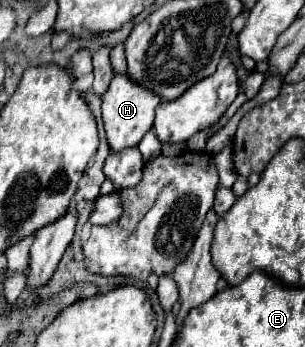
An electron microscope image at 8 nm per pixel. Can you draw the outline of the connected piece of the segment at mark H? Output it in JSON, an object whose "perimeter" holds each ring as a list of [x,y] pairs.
{"perimeter":[[[116,73],[112,77],[108,91],[102,95],[102,121],[104,121],[106,137],[108,137],[112,151],[122,151],[126,147],[134,147],[140,143],[144,133],[152,127],[154,111],[158,103],[160,99],[152,91],[146,91],[144,87],[130,83],[130,75]]]}

